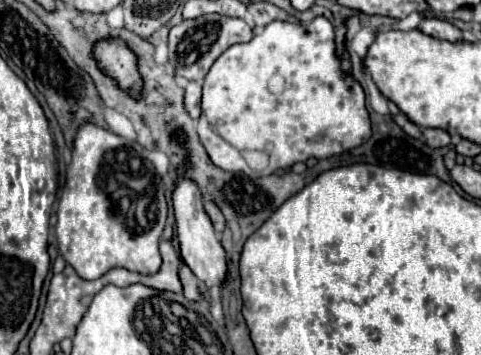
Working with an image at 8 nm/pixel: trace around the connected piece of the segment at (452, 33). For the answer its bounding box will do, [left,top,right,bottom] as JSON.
[420,18,464,42]

